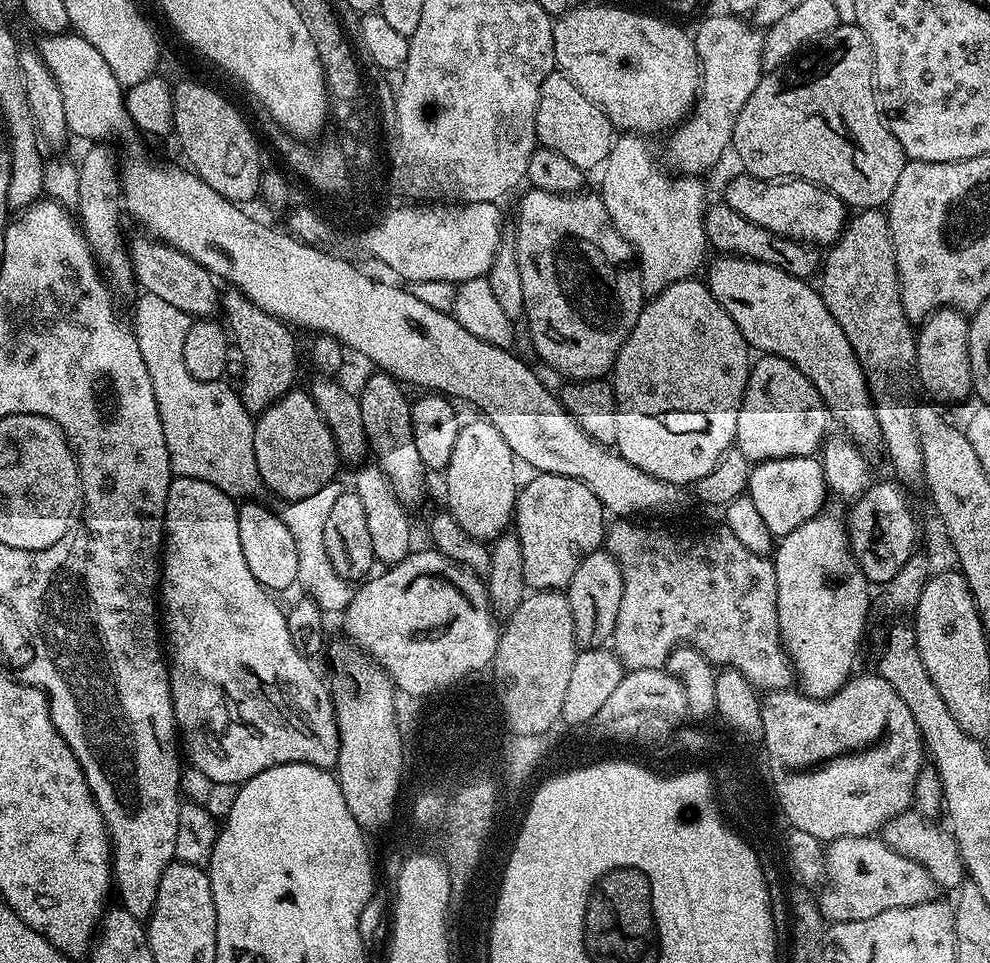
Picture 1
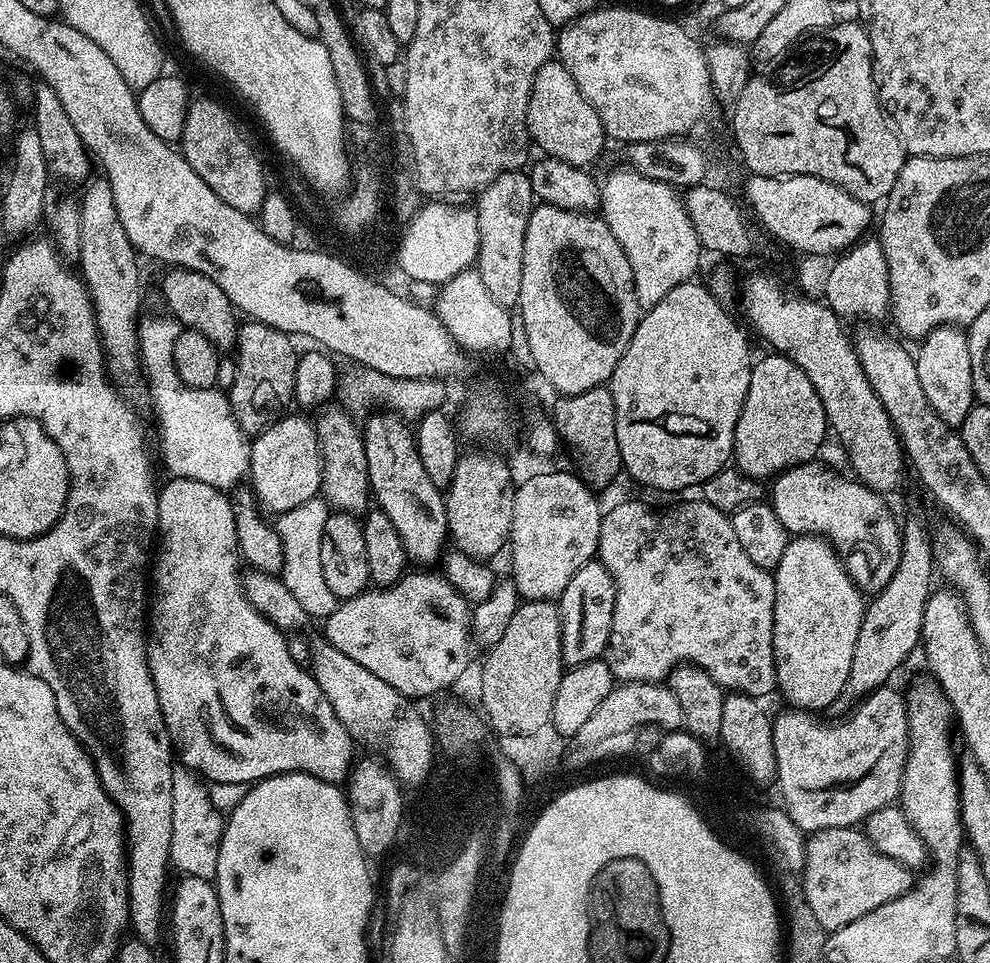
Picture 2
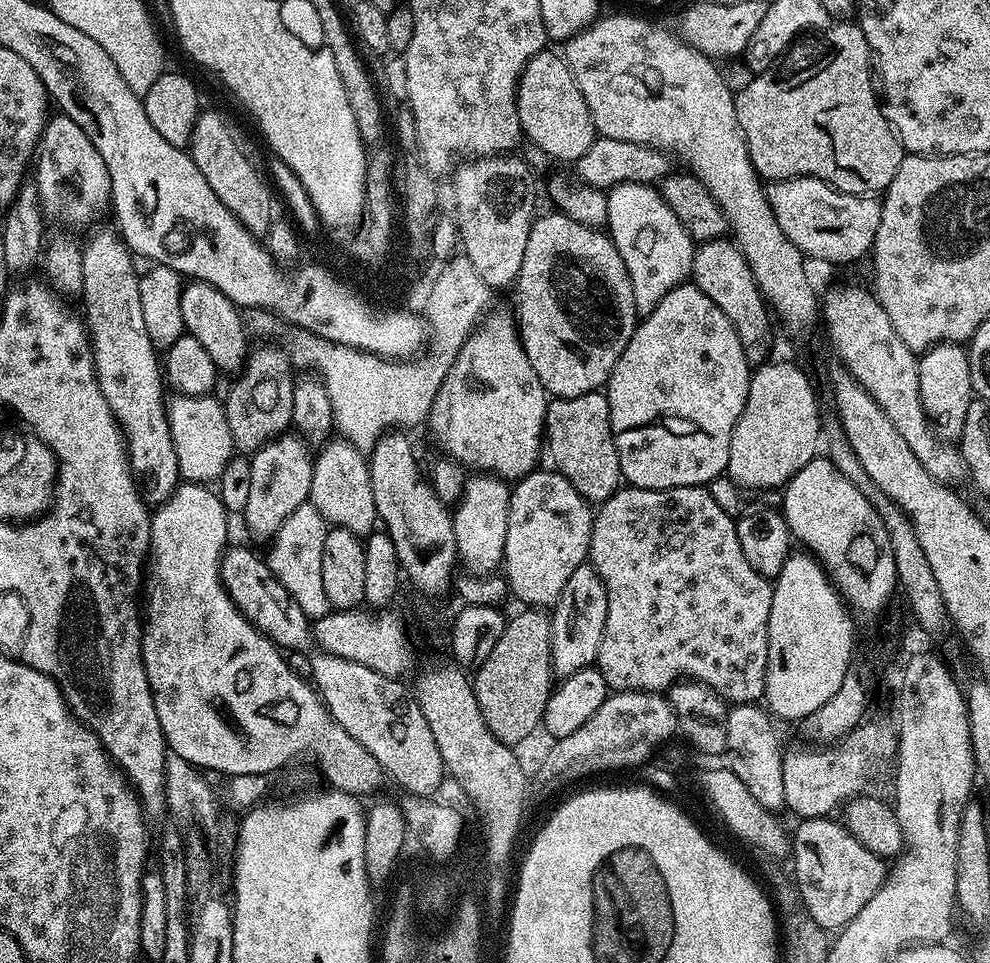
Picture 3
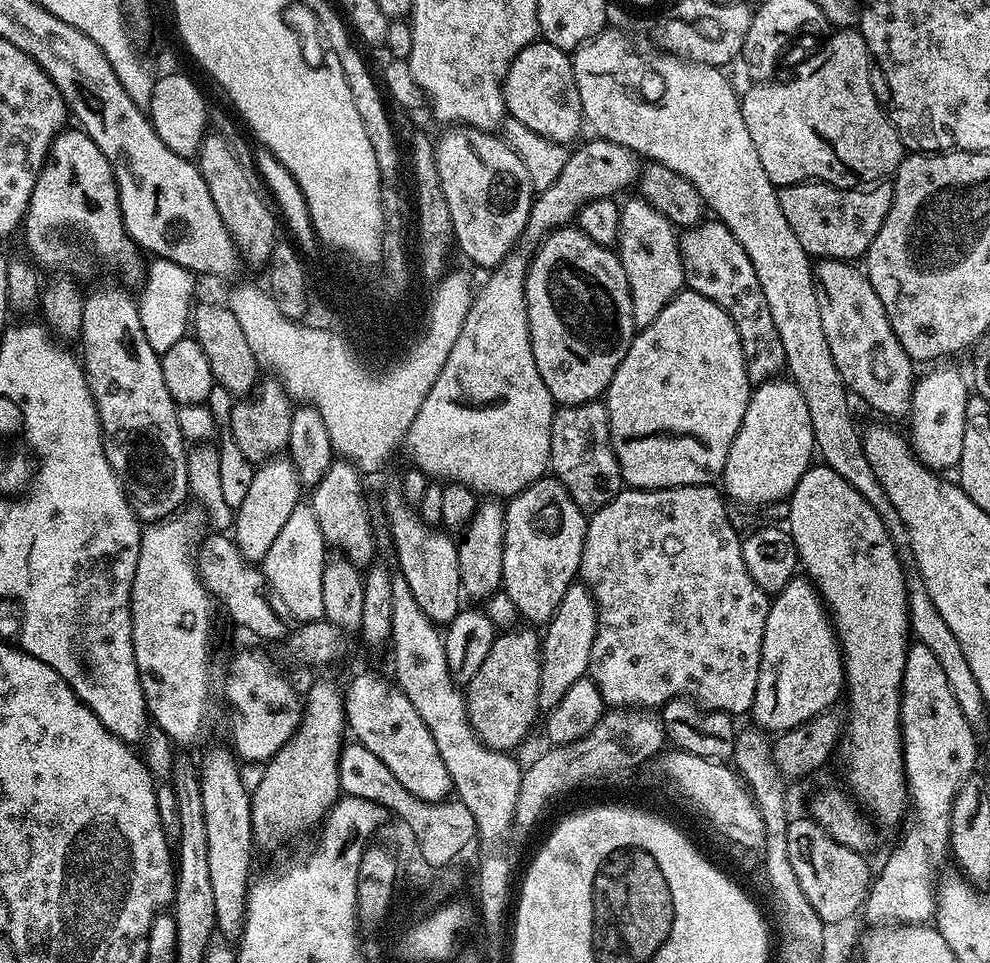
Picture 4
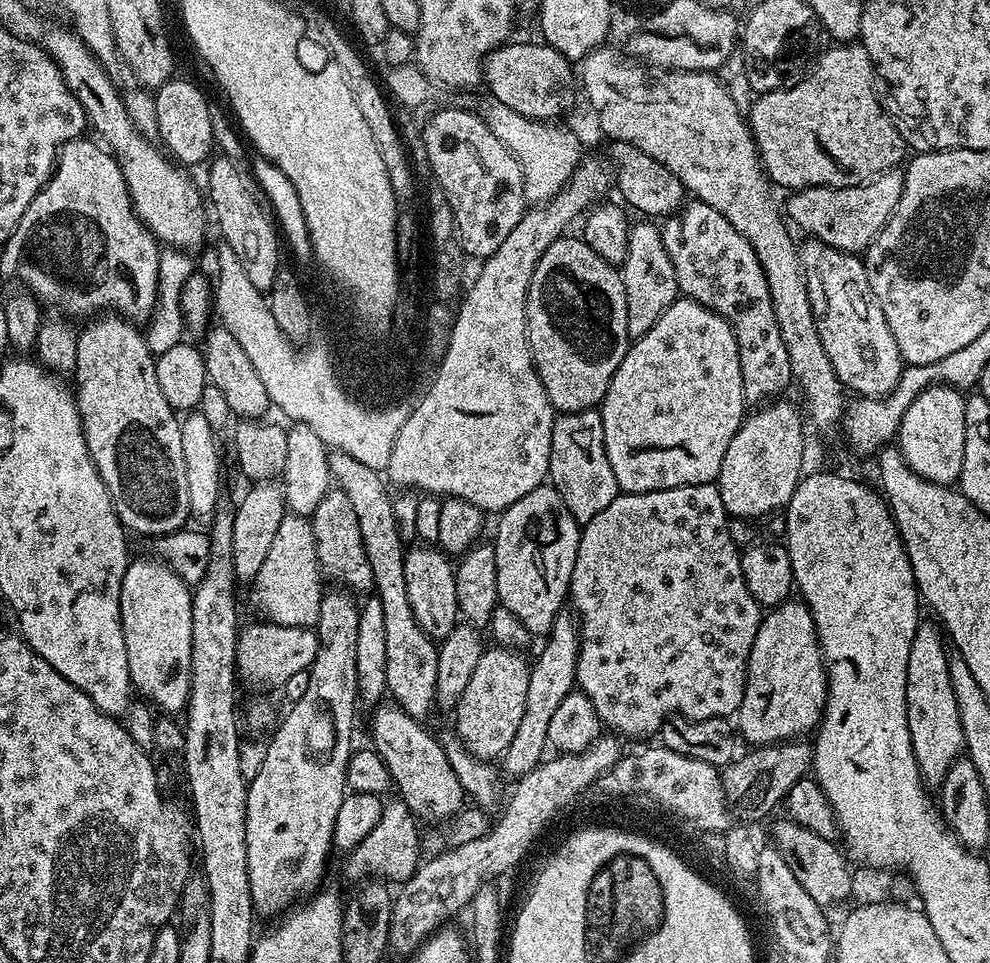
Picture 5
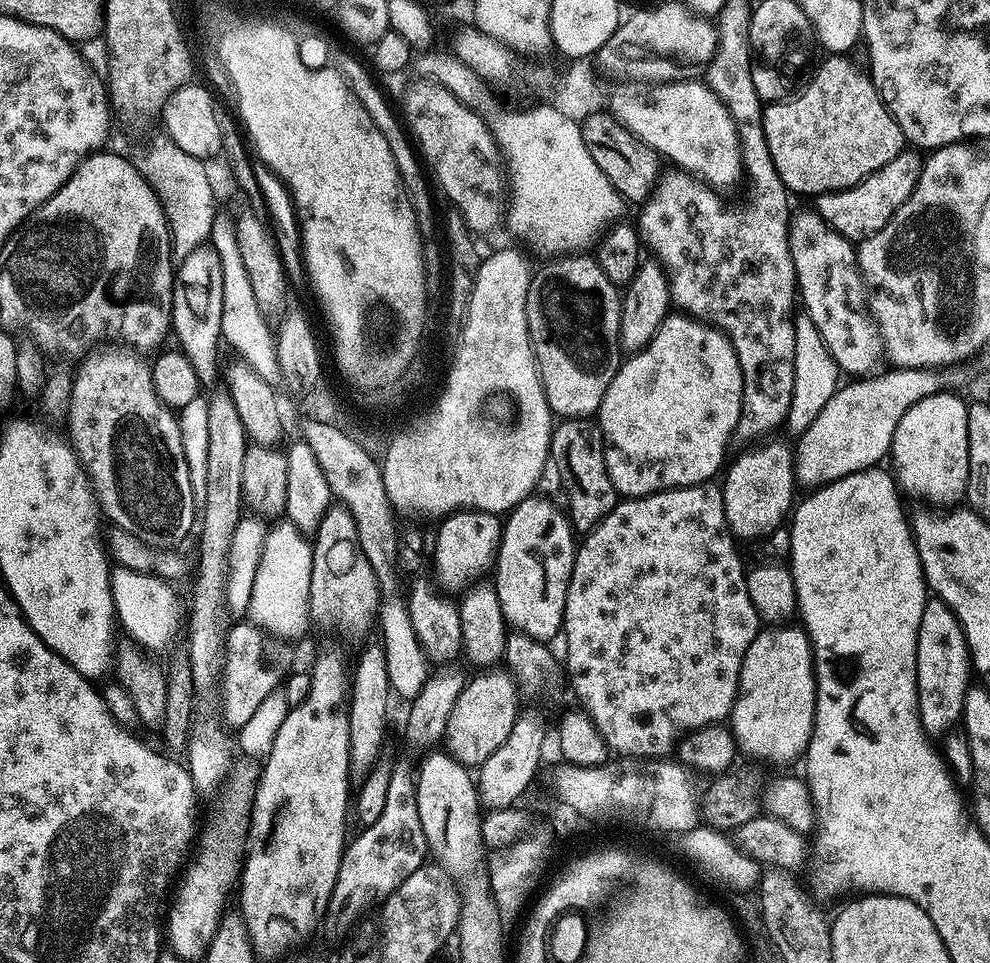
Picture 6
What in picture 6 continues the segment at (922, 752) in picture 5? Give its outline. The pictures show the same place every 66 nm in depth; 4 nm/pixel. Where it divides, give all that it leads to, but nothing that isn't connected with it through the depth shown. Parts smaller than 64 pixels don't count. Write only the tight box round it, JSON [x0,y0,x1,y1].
[916,599,970,737]

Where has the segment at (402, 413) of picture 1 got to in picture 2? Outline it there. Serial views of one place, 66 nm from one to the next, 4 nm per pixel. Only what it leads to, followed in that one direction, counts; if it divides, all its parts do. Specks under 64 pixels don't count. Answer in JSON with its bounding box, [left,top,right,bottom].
[362,410,450,566]

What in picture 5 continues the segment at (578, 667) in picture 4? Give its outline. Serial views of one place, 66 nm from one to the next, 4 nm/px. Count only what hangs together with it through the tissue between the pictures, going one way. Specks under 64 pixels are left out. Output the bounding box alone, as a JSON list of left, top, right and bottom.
[502,610,580,778]

